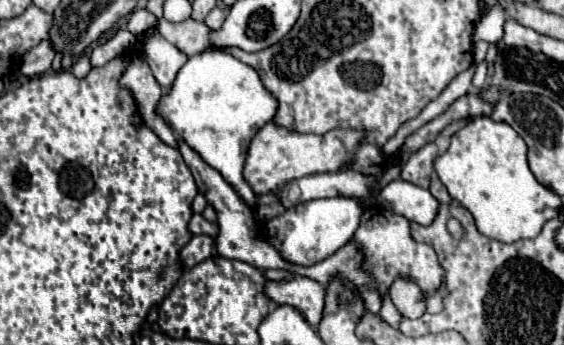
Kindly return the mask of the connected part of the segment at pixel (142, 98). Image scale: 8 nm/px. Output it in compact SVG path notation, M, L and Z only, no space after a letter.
M134 56L130 62L130 68L126 68L122 76L122 86L130 88L134 92L134 98L138 102L140 114L144 122L170 146L176 146L176 136L172 128L166 124L166 120L156 112L160 98L162 98L162 88L154 80L150 66L142 56Z

